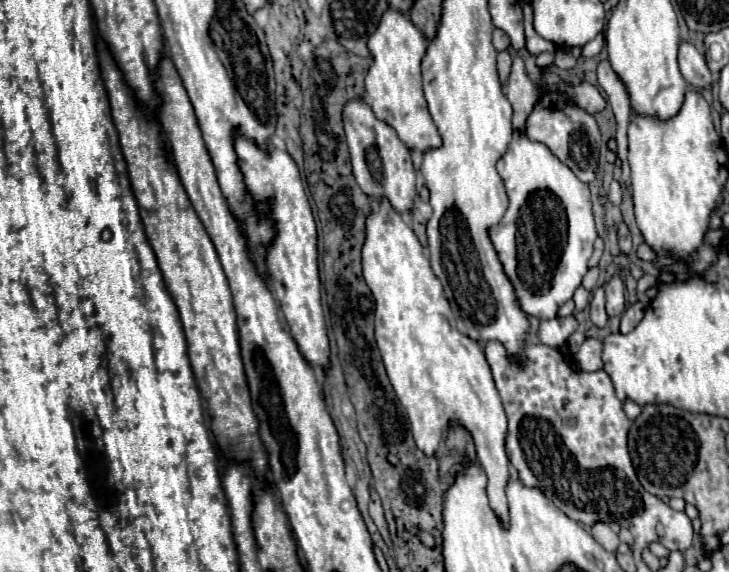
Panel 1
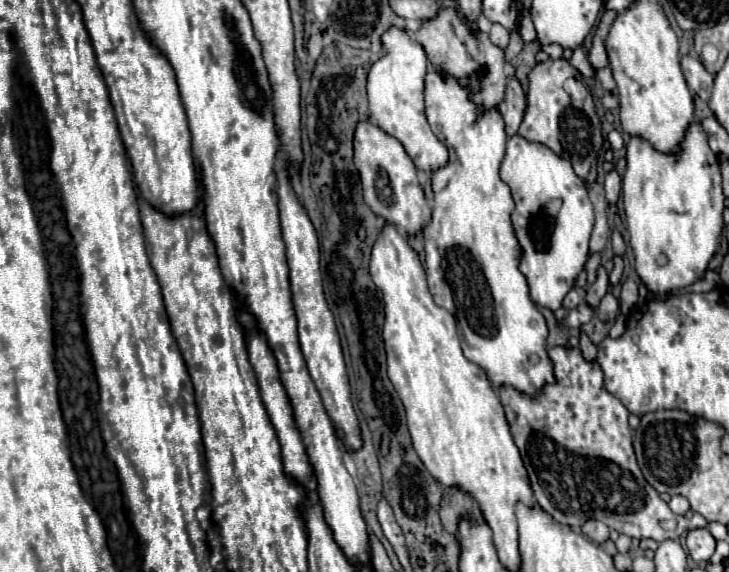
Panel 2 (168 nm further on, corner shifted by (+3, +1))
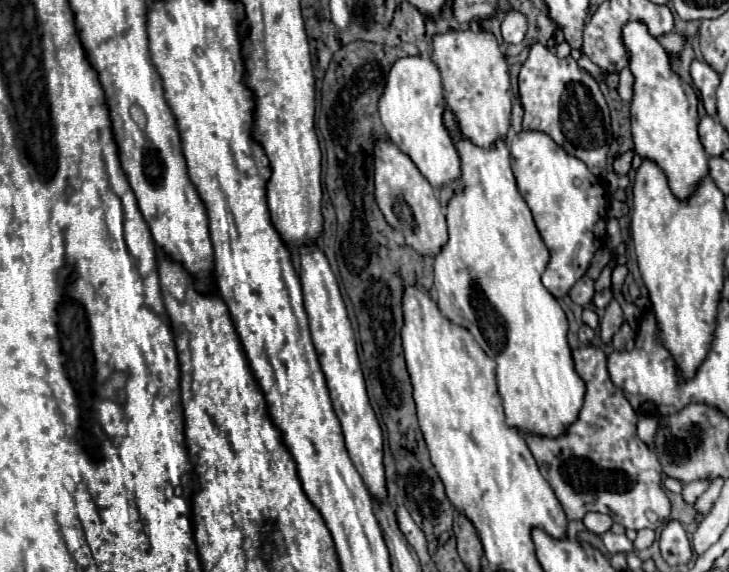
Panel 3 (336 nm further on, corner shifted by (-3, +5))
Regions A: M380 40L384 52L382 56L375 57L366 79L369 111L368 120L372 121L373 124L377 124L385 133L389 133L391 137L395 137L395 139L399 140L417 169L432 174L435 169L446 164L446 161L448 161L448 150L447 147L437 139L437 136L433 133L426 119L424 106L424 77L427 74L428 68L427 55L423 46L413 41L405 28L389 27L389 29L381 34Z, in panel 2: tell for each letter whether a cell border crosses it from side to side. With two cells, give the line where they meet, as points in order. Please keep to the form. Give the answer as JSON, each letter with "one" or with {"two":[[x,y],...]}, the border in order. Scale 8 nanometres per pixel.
{"A":"one"}

